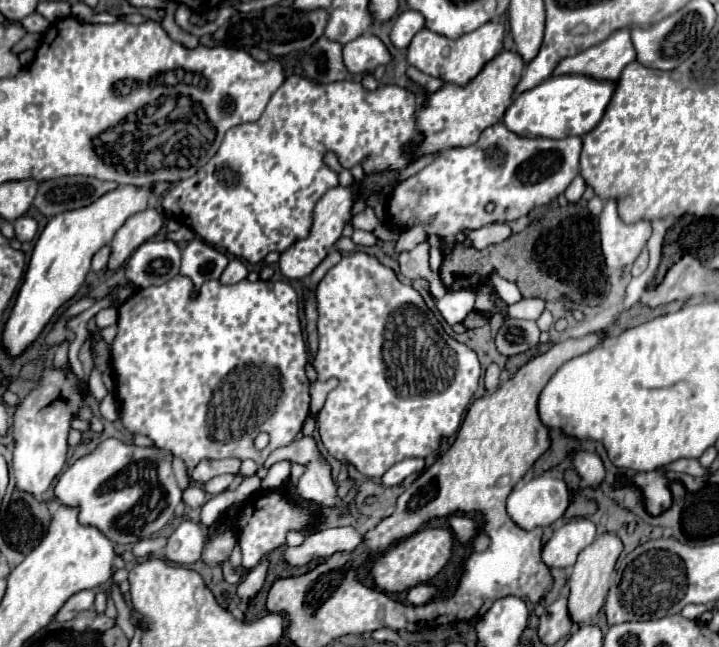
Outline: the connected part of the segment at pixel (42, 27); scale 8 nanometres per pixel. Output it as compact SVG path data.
M33 12L33 14L29 14L27 18L21 20L21 26L23 26L27 32L45 32L45 30L49 28L49 22L47 22L41 14Z

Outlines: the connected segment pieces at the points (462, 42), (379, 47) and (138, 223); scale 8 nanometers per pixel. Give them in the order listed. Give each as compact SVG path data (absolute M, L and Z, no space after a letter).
M487 22L487 24L479 26L477 30L463 34L455 40L435 34L429 28L423 28L423 30L419 30L419 34L415 34L415 38L409 44L407 62L429 76L441 78L443 82L453 82L453 84L465 86L471 78L475 78L479 74L479 70L485 66L485 62L489 62L501 50L503 50L503 24L501 22Z
M359 36L343 46L343 62L351 74L367 74L391 60L389 50L377 36Z
M147 208L131 216L111 242L111 258L109 258L107 270L115 272L117 268L121 268L135 248L139 248L143 242L147 242L159 232L161 224L163 224L163 218L161 214L155 212L155 208Z

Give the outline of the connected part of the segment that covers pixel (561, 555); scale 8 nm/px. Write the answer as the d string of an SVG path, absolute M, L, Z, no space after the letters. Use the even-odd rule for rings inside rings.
M573 518L559 526L543 546L543 562L549 568L569 568L577 554L597 538L597 528L589 518Z

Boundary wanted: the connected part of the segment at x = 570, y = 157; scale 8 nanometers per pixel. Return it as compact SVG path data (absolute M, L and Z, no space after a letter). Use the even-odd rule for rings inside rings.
M499 122L487 128L479 142L443 150L435 162L401 182L387 200L387 224L397 230L427 226L431 236L455 236L493 222L517 220L565 192L579 174L579 152L579 136L565 140L521 138ZM489 202L495 204L491 214L485 212Z

